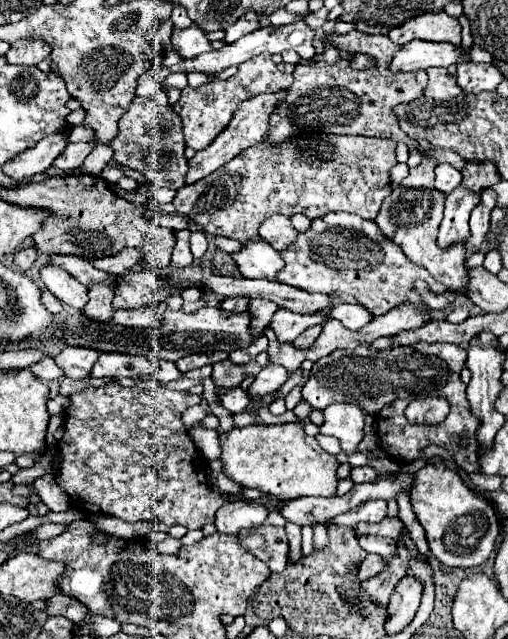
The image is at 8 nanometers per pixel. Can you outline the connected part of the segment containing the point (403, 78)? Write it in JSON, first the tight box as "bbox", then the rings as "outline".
{"bbox":[268,38,426,146],"outline":[[[388,38],[388,66],[376,64],[374,68],[356,70],[350,66],[350,48],[336,46],[338,62],[304,62],[292,72],[294,84],[288,88],[286,102],[278,106],[270,118],[268,142],[282,144],[290,134],[300,132],[328,132],[328,134],[358,134],[358,136],[380,136],[410,146],[410,138],[400,130],[394,118],[394,106],[402,102],[412,102],[422,96],[426,86],[426,72],[418,70],[408,73],[390,72],[392,52],[398,50]]]}

